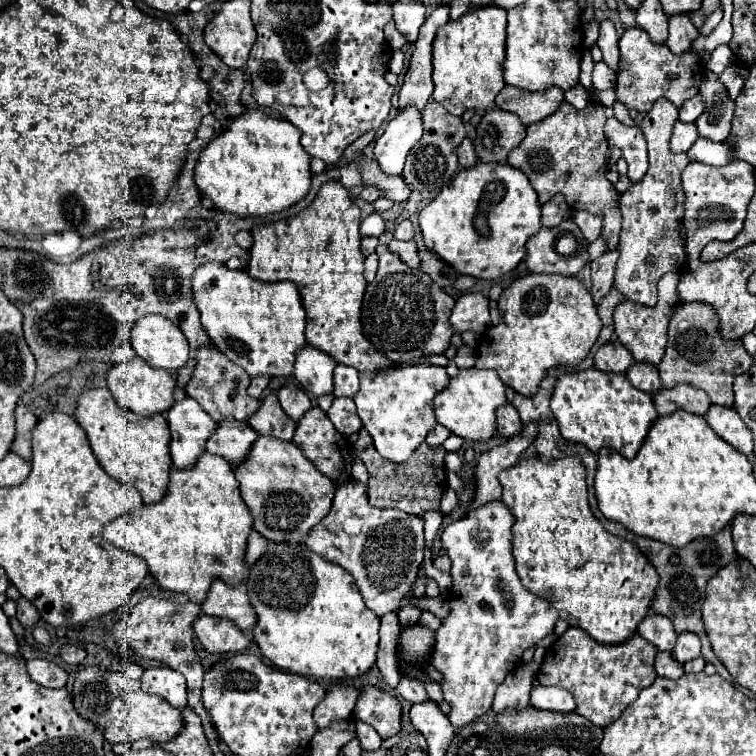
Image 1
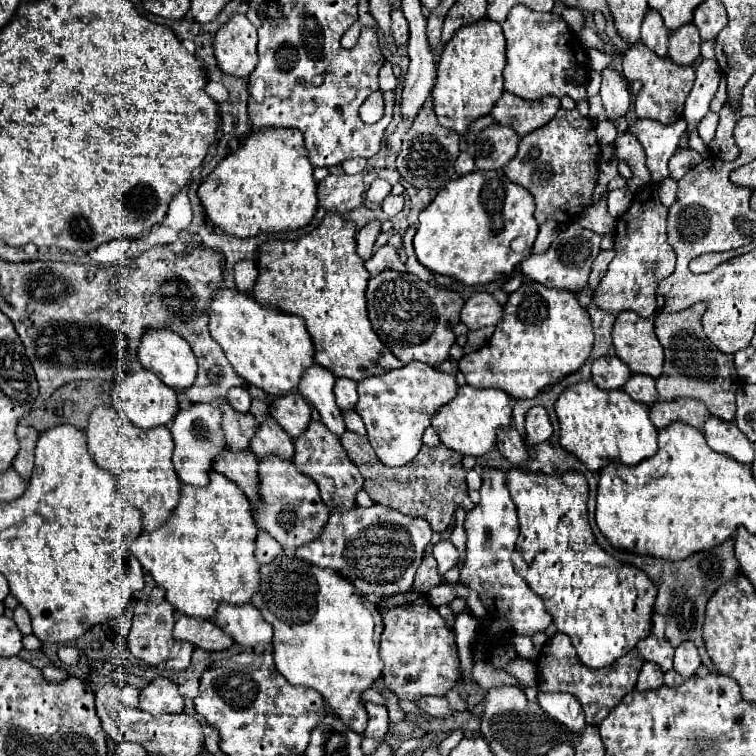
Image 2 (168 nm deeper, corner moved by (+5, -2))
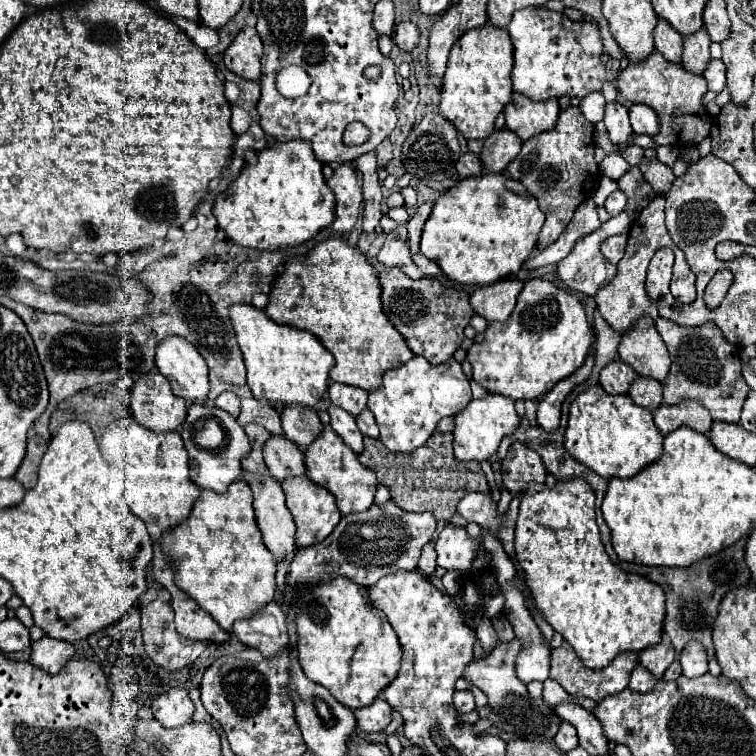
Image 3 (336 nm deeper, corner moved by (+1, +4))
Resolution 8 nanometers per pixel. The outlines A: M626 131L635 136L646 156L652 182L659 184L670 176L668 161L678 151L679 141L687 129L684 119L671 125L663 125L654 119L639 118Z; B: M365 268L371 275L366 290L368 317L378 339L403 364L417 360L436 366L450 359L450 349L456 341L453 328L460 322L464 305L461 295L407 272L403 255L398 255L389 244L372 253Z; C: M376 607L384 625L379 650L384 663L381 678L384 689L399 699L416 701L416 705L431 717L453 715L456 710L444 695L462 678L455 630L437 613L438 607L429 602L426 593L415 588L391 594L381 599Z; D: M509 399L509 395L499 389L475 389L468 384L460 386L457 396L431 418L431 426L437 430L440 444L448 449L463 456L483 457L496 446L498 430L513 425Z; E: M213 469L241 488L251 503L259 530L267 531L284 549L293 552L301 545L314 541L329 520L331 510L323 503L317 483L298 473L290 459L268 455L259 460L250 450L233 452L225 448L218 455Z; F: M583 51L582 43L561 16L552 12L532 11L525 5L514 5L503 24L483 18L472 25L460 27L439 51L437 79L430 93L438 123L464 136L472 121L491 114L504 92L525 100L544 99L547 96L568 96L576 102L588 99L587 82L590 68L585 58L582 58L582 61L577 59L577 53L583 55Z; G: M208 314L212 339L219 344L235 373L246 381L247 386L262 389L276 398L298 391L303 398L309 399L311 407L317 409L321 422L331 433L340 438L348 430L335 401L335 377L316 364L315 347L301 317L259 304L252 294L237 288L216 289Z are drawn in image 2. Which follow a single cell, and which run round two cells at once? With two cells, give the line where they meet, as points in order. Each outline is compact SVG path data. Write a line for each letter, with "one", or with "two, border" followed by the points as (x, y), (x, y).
A: one
B: two, border (406, 272), (386, 268), (371, 276)
C: two, border (443, 696), (427, 695), (415, 700)
D: one
E: two, border (259, 460), (257, 465), (257, 491), (261, 503), (252, 510)
F: two, border (502, 24), (501, 30), (505, 39), (505, 64), (502, 73), (504, 91)
G: two, border (316, 364), (310, 365), (304, 371), (297, 390)

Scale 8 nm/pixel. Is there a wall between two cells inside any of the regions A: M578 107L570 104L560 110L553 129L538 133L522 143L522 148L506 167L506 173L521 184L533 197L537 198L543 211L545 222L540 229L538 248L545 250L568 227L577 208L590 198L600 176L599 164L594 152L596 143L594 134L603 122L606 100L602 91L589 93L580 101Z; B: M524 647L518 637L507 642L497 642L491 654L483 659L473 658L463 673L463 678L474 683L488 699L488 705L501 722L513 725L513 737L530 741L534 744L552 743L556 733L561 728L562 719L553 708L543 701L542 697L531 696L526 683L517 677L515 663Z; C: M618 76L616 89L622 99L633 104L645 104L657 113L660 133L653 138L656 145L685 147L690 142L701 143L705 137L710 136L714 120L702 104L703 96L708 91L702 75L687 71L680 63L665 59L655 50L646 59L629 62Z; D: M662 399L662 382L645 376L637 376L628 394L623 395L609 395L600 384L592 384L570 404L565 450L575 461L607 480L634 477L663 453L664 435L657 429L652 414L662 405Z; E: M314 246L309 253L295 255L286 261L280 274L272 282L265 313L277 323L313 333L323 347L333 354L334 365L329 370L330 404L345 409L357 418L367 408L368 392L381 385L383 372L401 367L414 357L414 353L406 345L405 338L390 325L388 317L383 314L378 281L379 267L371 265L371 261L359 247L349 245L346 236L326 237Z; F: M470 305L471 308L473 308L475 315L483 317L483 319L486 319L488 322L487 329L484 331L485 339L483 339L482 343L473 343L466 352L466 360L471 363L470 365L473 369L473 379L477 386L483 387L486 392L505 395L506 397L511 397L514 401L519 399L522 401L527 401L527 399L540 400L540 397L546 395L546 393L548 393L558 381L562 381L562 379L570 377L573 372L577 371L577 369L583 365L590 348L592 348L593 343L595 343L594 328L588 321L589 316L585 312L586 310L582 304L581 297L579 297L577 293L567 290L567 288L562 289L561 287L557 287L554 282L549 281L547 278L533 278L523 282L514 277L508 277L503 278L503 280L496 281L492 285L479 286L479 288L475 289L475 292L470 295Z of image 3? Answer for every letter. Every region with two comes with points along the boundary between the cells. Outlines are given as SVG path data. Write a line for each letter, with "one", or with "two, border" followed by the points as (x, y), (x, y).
A: two, border (578, 106), (582, 114), (591, 123), (597, 125)
B: one
C: one
D: two, border (628, 394), (633, 401), (651, 412)
E: two, border (330, 382), (337, 381), (352, 384), (365, 388), (368, 391)
F: two, border (524, 282), (516, 296), (515, 306), (508, 317), (504, 321), (488, 323)

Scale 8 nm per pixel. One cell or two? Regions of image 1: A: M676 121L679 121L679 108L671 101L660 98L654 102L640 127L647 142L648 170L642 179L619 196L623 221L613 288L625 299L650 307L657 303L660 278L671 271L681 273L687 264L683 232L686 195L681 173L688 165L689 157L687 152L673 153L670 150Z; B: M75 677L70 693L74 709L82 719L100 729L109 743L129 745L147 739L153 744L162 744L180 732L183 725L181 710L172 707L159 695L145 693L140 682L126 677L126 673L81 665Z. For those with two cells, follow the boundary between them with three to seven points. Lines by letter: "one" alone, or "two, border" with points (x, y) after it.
A: one
B: one

